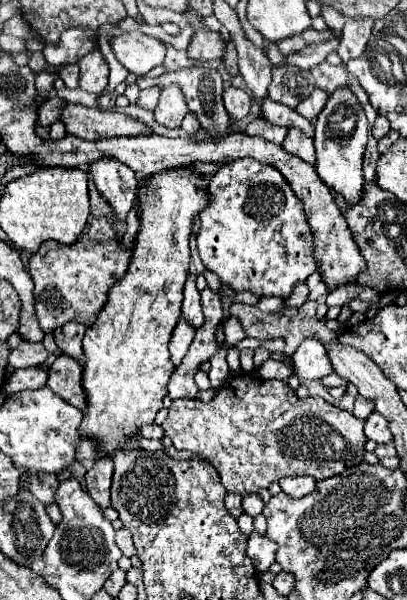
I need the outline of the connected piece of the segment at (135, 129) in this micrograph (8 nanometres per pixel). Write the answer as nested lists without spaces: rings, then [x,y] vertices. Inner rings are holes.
[[[67,102],[61,114],[67,134],[81,140],[103,140],[113,136],[149,136],[149,128],[143,122],[137,122],[125,114],[87,108],[81,104]]]

